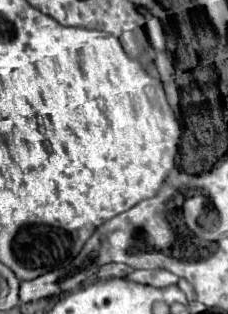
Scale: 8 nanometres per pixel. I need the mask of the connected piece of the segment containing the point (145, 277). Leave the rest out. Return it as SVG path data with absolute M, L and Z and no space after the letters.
M133 270L131 276L127 276L131 282L139 282L139 284L147 284L147 286L171 286L177 284L177 276L171 274L169 270Z

